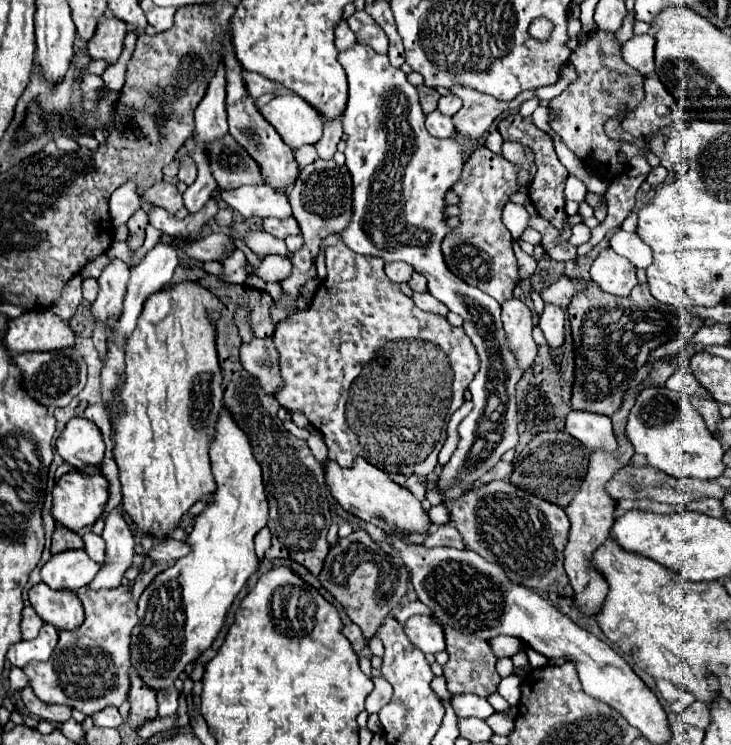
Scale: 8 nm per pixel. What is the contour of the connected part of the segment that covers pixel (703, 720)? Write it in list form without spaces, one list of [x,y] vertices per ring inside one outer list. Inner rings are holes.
[[[696,700],[690,708],[684,710],[684,714],[680,714],[680,718],[696,728],[706,728],[710,724],[710,714],[708,714],[708,706],[700,700]]]

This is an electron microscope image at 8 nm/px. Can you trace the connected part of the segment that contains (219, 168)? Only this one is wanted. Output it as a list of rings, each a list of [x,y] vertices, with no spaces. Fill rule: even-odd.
[[[228,134],[210,150],[212,174],[222,190],[240,188],[244,184],[264,184],[264,176],[256,160]]]

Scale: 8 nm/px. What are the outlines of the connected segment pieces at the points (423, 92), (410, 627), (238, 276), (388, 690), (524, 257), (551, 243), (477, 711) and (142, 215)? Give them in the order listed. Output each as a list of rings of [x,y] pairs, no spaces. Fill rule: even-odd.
[[[416,86],[418,90],[418,96],[420,96],[420,106],[424,110],[424,114],[430,114],[436,110],[438,106],[438,100],[440,100],[440,94],[434,90],[434,88],[428,88],[428,86]]]
[[[412,616],[404,624],[408,640],[424,654],[436,654],[446,650],[444,628],[434,616]]]
[[[236,250],[232,256],[228,256],[224,260],[224,274],[226,274],[224,280],[232,282],[232,284],[244,284],[246,276],[248,276],[248,266],[250,264],[248,264],[244,252]]]
[[[372,678],[372,680],[374,680],[374,690],[366,698],[366,710],[380,712],[380,708],[386,706],[392,696],[392,686],[384,678]]]
[[[514,242],[514,254],[516,254],[516,260],[518,260],[518,266],[520,266],[520,280],[532,276],[532,272],[536,270],[536,258],[526,254],[518,242]]]
[[[530,218],[528,226],[536,228],[542,234],[542,246],[544,246],[544,250],[546,250],[546,254],[550,258],[560,260],[560,262],[568,262],[568,260],[576,258],[576,246],[570,244],[570,240],[562,242],[560,240],[560,230],[554,228],[548,220],[544,220],[544,218]]]
[[[476,694],[452,696],[452,708],[460,718],[474,716],[474,718],[486,720],[488,716],[494,714],[494,708],[488,704],[488,700],[482,698],[482,696],[476,696]]]
[[[138,208],[132,216],[130,216],[130,220],[126,222],[128,224],[128,230],[130,230],[130,244],[132,244],[132,248],[138,248],[140,244],[142,244],[142,240],[144,240],[144,228],[148,226],[148,216],[146,216],[146,212],[142,210],[142,208]]]

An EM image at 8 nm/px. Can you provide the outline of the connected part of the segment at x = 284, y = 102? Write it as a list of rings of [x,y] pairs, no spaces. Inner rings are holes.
[[[276,96],[260,112],[290,148],[316,144],[322,136],[324,116],[300,96]]]

